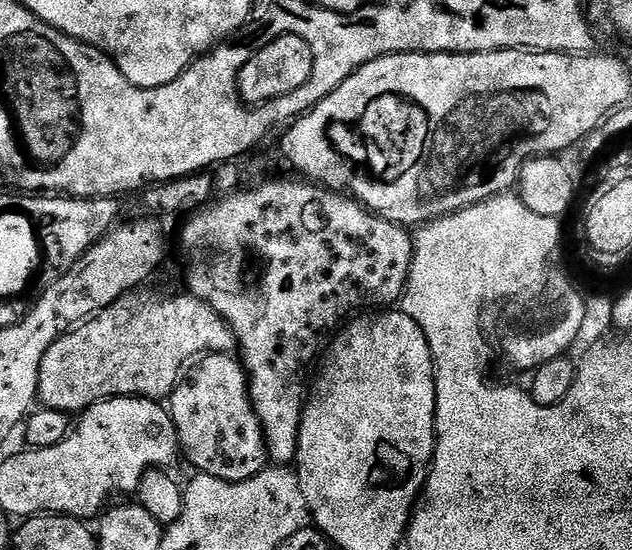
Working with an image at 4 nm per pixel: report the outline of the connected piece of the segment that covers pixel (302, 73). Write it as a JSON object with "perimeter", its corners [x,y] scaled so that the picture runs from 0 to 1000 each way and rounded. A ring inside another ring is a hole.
{"perimeter":[[[451,55],[426,78],[410,80],[396,93],[396,107],[377,133],[367,153],[369,171],[377,189],[394,202],[410,200],[426,184],[438,184],[465,165],[478,165],[491,151],[495,136],[497,100],[484,71],[475,60]]]}

